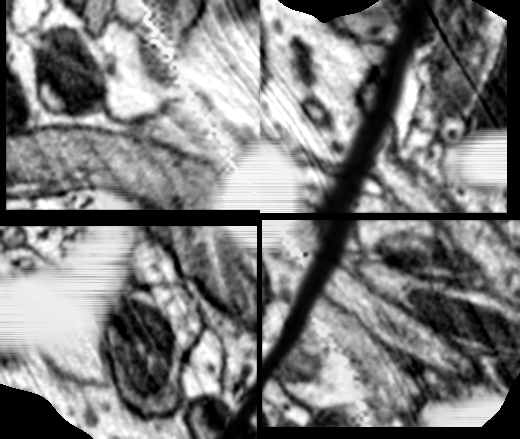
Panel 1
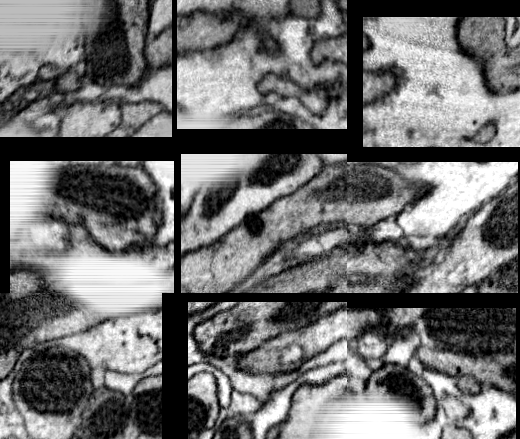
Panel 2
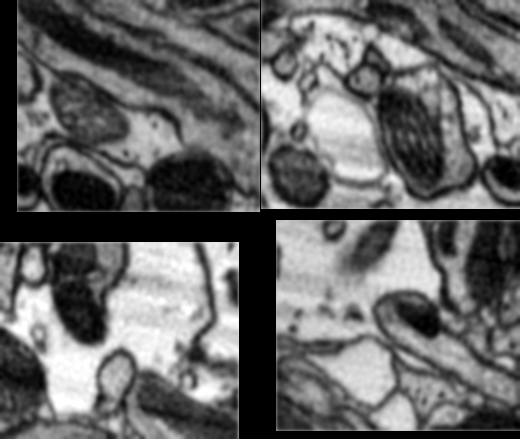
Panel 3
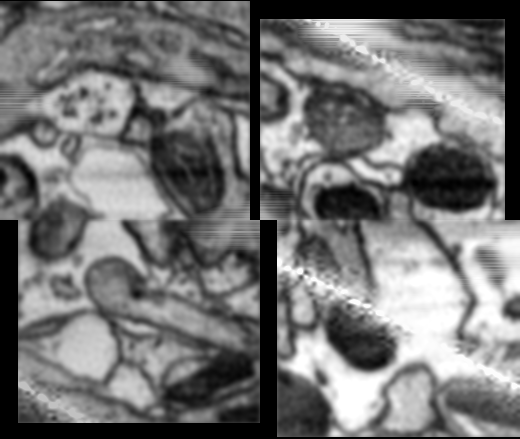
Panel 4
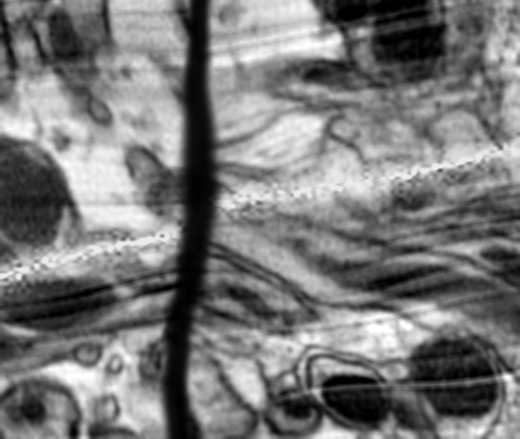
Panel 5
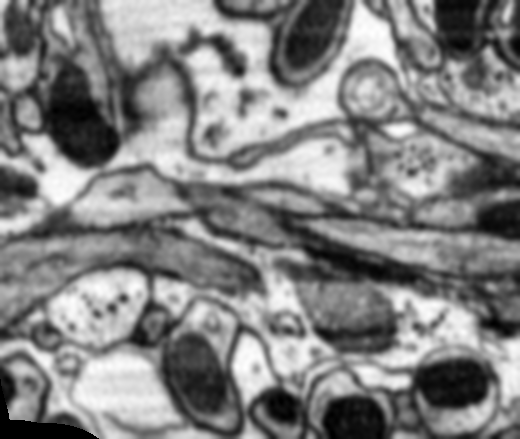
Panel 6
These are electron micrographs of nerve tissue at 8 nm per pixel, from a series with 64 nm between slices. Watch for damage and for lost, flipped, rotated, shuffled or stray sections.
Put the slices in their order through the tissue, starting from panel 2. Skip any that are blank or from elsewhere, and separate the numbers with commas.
2, 5, 3, 4, 1, 6

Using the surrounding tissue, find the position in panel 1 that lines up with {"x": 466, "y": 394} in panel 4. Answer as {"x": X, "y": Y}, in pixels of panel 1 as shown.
{"x": 241, "y": 134}

